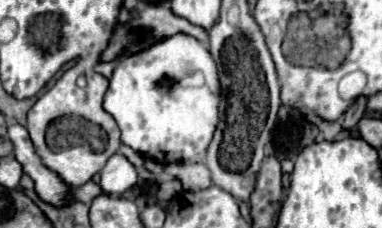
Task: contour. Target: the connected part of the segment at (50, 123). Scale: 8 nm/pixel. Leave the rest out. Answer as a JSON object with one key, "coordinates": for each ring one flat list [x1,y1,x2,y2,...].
{"coordinates":[[78,63,70,67,54,87,50,87,28,113,28,133,36,155,68,187,88,183,120,147,120,129,110,113,104,111,102,99,108,79,94,71,84,71]]}

